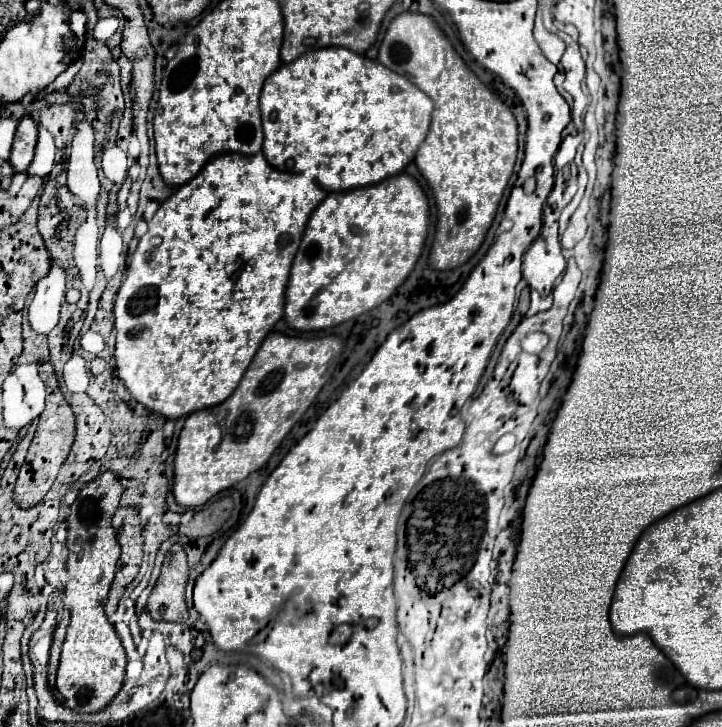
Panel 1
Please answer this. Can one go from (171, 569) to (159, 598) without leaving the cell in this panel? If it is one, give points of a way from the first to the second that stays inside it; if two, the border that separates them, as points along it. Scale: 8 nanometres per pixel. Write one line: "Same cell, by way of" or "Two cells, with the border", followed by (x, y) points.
Same cell, by way of (165, 590)

